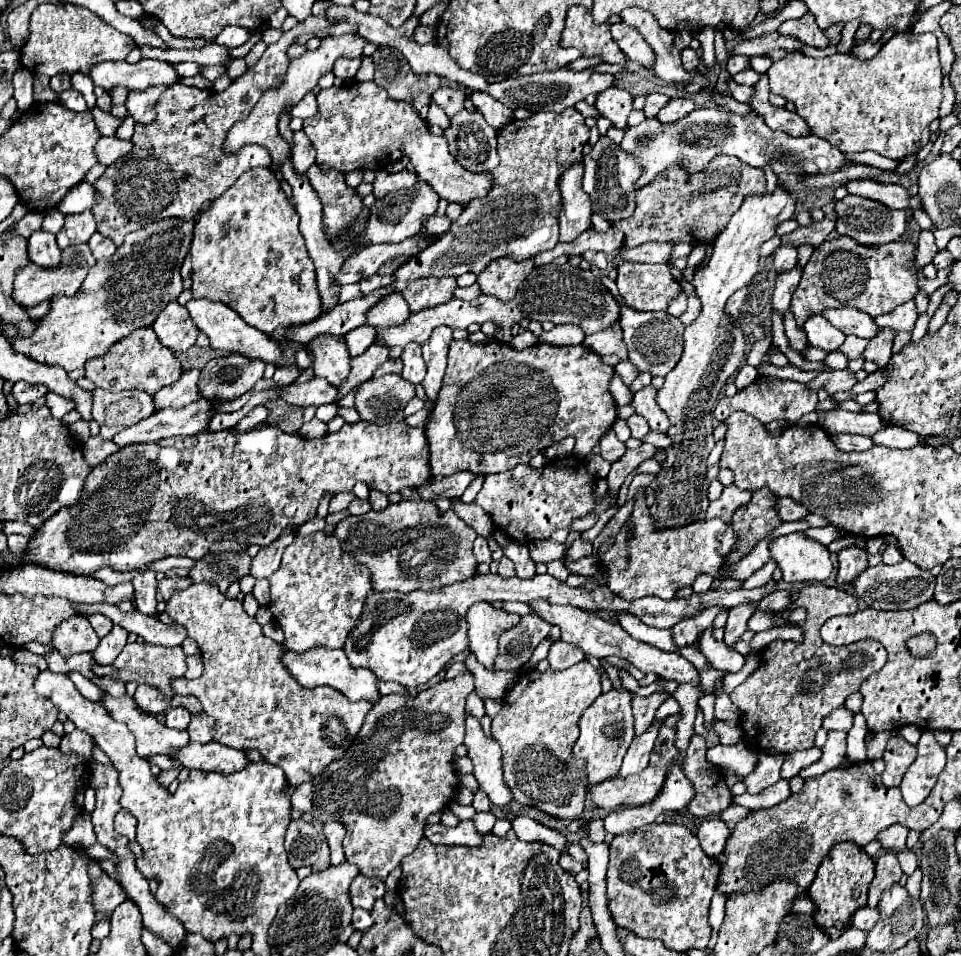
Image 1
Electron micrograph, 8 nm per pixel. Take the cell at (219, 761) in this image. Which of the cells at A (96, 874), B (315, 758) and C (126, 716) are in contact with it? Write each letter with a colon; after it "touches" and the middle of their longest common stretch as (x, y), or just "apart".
A: apart
B: touches (226, 745)
C: touches (182, 748)

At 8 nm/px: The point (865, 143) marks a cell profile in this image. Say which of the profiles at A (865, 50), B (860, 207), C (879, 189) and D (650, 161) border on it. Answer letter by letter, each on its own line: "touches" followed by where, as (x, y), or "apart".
A: touches (867, 58)
B: apart
C: apart
D: touches (828, 142)

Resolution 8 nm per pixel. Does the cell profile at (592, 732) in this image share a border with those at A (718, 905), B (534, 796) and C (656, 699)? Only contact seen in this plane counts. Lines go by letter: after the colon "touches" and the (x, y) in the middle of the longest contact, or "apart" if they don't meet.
A: apart
B: touches (576, 740)
C: touches (632, 716)

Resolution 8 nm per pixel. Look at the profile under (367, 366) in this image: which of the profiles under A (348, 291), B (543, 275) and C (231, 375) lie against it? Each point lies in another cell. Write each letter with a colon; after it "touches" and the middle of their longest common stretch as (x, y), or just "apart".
A: apart
B: touches (383, 343)
C: apart

